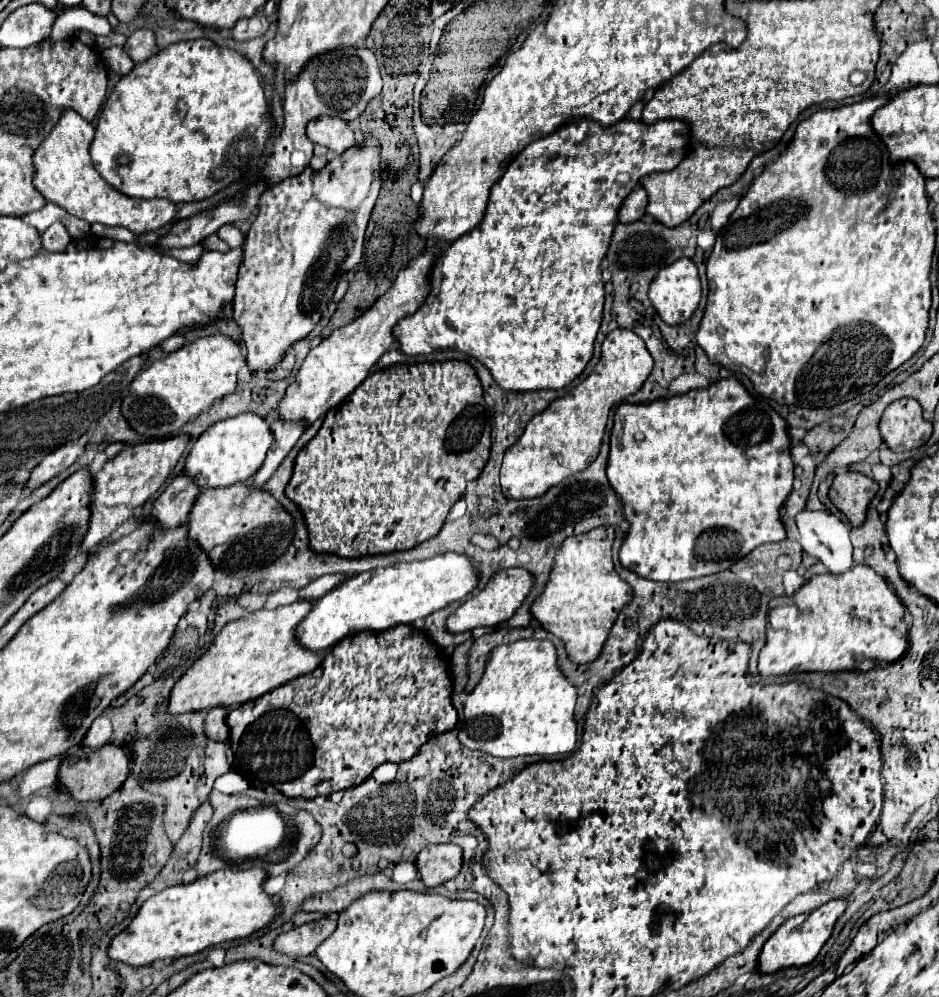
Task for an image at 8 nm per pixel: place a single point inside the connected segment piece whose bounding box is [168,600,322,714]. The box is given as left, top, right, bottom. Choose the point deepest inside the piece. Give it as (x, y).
(248, 658)

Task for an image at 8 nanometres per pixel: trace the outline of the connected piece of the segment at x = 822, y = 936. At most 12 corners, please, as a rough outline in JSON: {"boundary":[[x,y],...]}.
{"boundary":[[846,898],[788,918],[768,938],[758,970],[818,956]]}

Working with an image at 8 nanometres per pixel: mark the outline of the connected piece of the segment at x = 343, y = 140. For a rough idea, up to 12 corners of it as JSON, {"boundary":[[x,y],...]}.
{"boundary":[[332,116],[312,120],[312,144],[342,154],[356,144],[350,126]]}

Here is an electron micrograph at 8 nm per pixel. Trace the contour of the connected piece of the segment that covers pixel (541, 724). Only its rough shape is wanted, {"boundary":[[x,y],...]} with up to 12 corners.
{"boundary":[[550,640],[488,654],[460,742],[566,754],[576,688]]}

